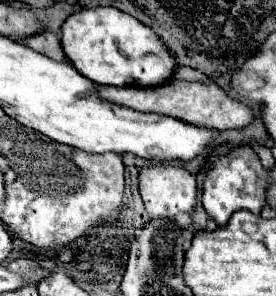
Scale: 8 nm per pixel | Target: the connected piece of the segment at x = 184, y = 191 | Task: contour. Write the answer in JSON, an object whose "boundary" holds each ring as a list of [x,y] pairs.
{"boundary":[[[149,164],[139,172],[139,192],[151,218],[175,218],[179,212],[193,212],[197,186],[183,166]]]}

